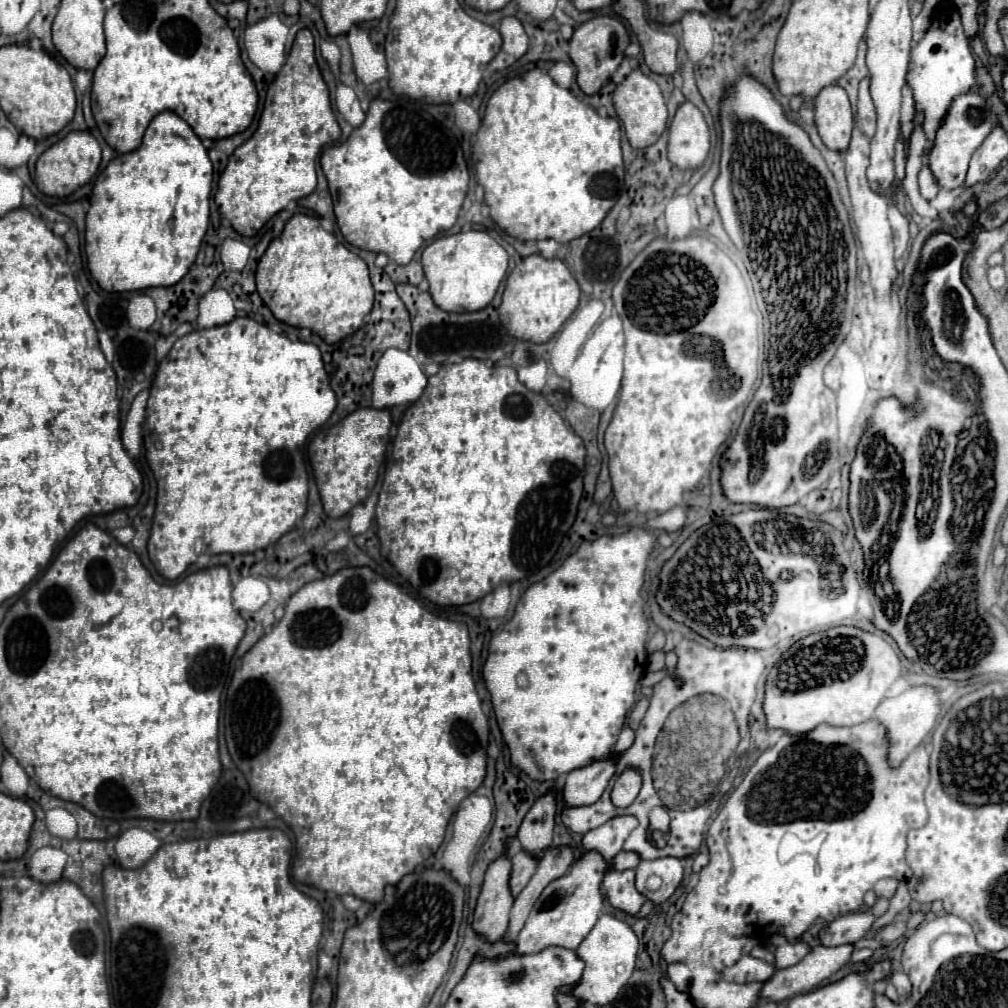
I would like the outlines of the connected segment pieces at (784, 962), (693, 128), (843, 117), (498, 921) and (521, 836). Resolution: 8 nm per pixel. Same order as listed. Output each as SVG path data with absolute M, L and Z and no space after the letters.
M780 934L771 936L769 943L777 947L777 951L775 951L775 967L777 967L777 969L791 967L791 965L799 963L799 961L809 953L807 943L803 943L803 941L791 943L791 941L787 941L785 937L781 937Z
M685 101L669 127L669 161L679 169L699 169L711 147L709 127L703 113L689 101Z
M829 85L821 89L815 99L815 123L827 149L845 151L849 147L853 113L843 87Z
M503 855L503 859L495 859L495 863L487 867L483 889L477 899L473 929L485 935L489 941L501 939L509 925L509 911L515 901L509 889L509 875L511 875L509 855Z
M551 789L535 801L535 805L531 807L531 811L527 811L519 827L517 839L521 841L523 849L535 857L541 857L543 851L547 851L551 845L555 811L557 811L557 789Z

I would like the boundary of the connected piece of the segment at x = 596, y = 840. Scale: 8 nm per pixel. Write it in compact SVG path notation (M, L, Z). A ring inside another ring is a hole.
M621 815L609 819L605 825L591 829L583 837L583 847L585 849L595 849L599 851L607 861L611 861L621 849L627 839L627 835L639 825L639 821L633 815Z

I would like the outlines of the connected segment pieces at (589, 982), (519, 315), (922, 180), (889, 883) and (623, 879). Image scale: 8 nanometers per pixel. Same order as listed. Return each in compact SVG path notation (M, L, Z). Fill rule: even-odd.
M603 913L599 921L595 923L595 927L591 929L591 933L577 947L579 957L585 961L585 971L573 995L581 1001L581 1005L585 1003L593 1003L599 1007L609 1005L617 997L619 989L627 983L627 979L631 977L635 969L637 949L639 949L639 939L633 933L633 929L625 921L609 913Z
M529 255L511 271L507 279L499 319L511 337L529 343L545 343L573 315L579 305L579 295L579 285L563 261Z
M923 163L921 171L919 171L919 187L921 187L921 195L925 199L933 199L939 193L939 185L935 175L931 175L931 169L927 163Z
M879 879L879 883L875 883L873 891L875 891L877 897L889 899L889 897L893 897L893 893L897 889L897 883L899 883L897 879Z
M611 869L603 879L603 889L609 897L609 903L615 909L621 909L629 915L637 915L645 901L645 895L635 889L635 871L633 869L627 869L627 871Z

